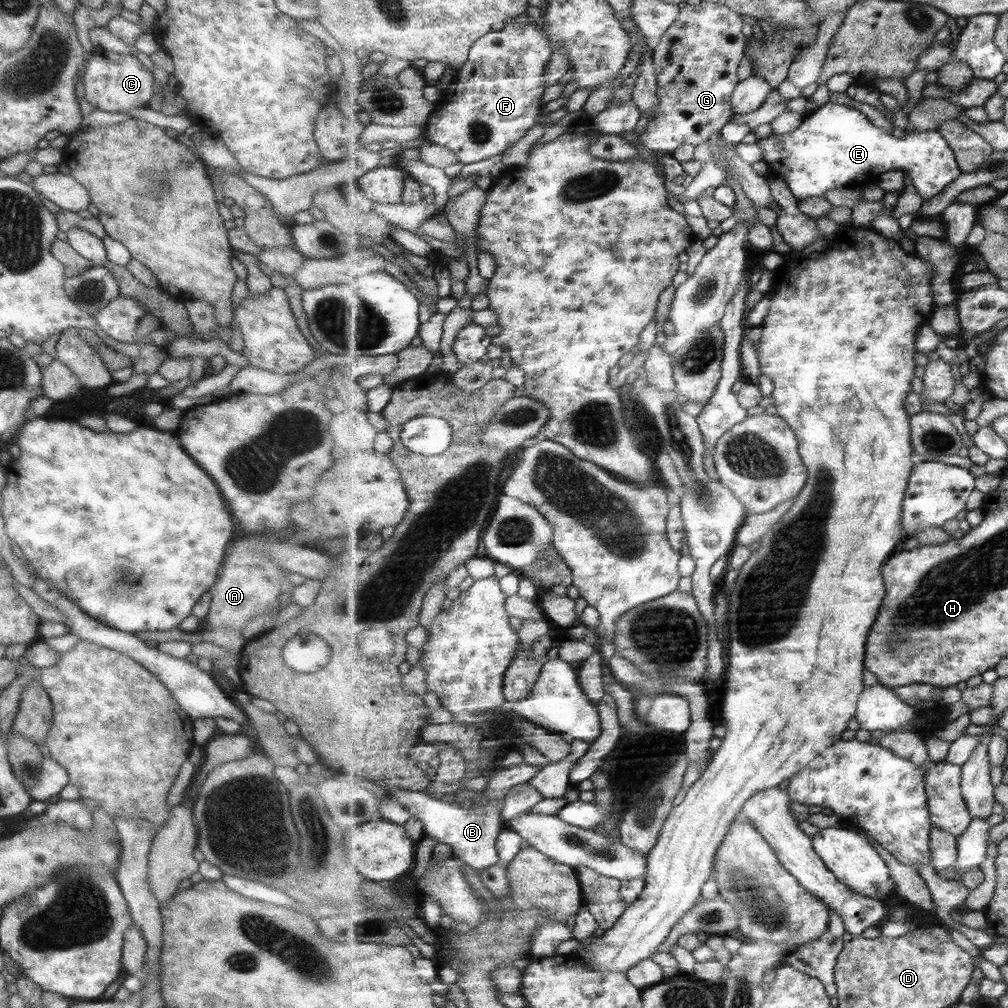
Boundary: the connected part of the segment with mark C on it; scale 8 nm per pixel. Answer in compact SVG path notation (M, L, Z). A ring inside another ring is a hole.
M105 53L92 54L84 62L80 80L84 84L86 100L92 108L125 113L148 105L148 101L153 97L155 78L137 55Z

